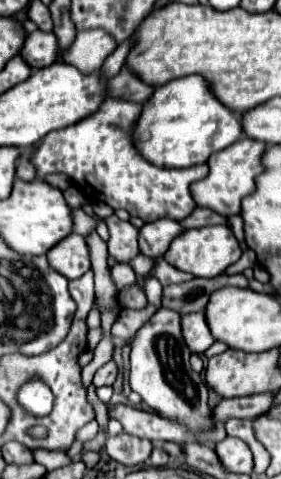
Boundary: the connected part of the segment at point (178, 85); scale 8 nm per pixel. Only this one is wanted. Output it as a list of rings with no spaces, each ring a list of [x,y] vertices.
[[[188,75],[156,87],[152,99],[142,105],[142,115],[134,131],[136,149],[158,167],[194,167],[210,159],[212,153],[236,143],[242,123],[214,93],[208,79]]]

